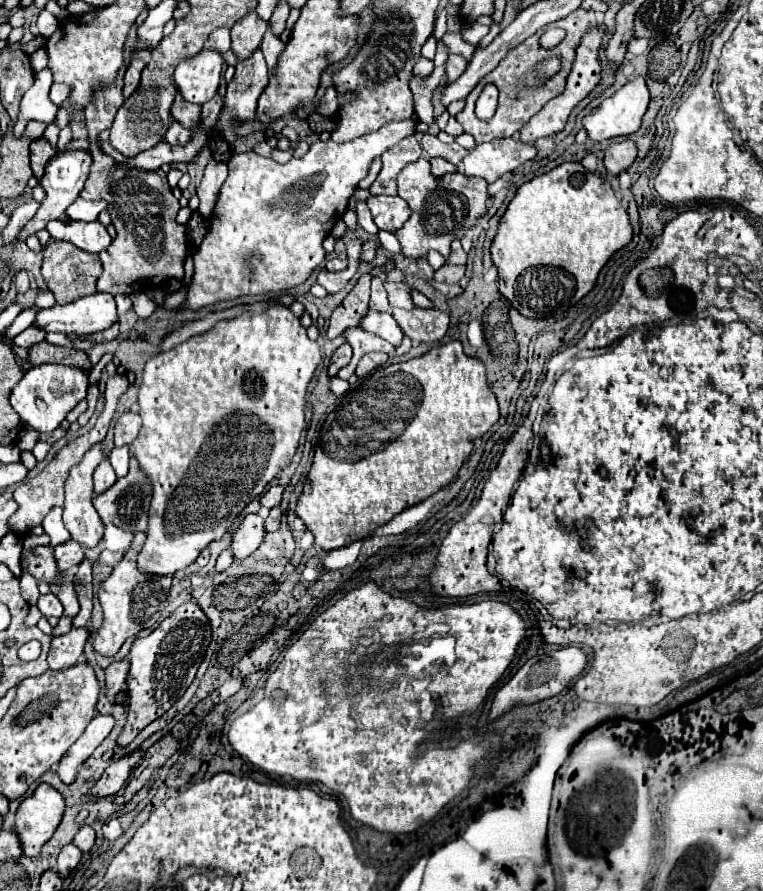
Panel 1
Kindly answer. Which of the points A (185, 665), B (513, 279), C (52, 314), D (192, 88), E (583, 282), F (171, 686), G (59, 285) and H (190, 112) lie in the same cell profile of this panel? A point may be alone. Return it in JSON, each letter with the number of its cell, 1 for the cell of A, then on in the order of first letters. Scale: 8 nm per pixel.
{"A":1,"B":2,"C":3,"D":4,"E":2,"F":1,"G":5,"H":6}

